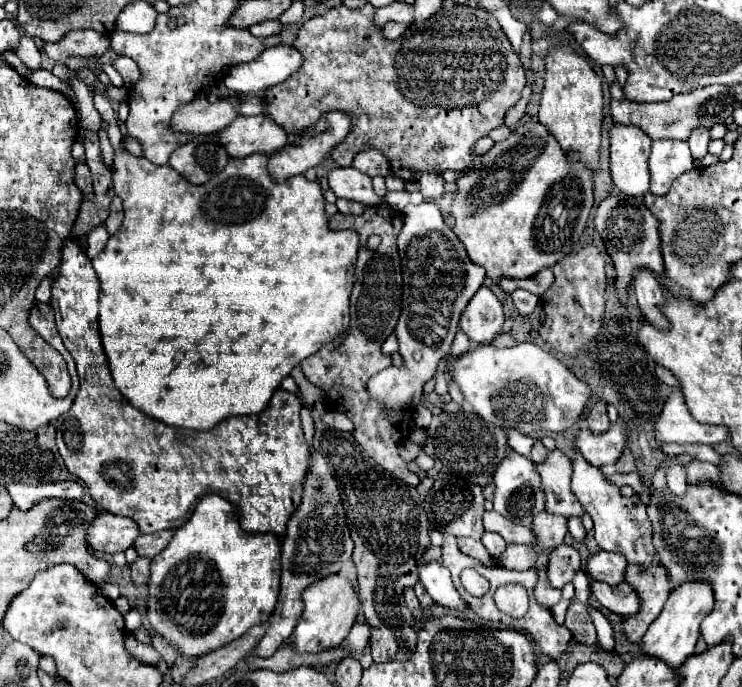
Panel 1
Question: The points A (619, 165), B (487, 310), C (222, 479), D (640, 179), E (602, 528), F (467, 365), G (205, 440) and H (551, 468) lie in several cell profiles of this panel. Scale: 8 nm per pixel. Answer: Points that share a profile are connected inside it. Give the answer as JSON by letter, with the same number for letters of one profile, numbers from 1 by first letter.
{"A":1,"B":2,"C":3,"D":1,"E":4,"F":5,"G":3,"H":6}

